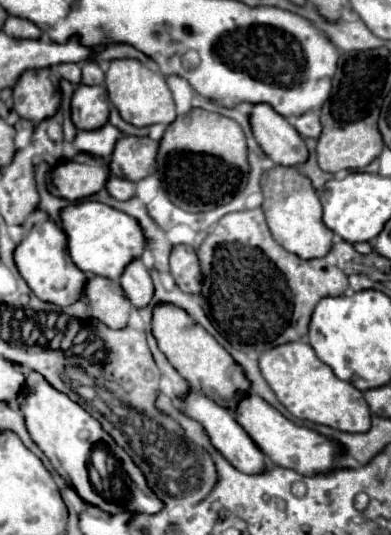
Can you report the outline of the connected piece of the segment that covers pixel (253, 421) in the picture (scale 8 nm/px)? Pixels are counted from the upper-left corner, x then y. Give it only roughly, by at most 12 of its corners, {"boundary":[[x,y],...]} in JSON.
{"boundary":[[246,393],[236,421],[274,465],[330,471],[336,441]]}

